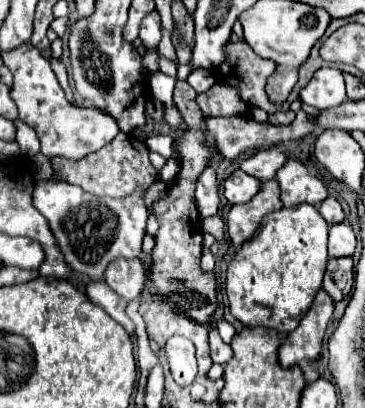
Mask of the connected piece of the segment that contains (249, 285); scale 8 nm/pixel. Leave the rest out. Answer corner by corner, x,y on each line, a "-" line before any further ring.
310,204
280,208
266,214
254,238
236,250
226,272
232,316
244,326
268,326
282,334
292,332
322,288
328,260
326,242
328,224

